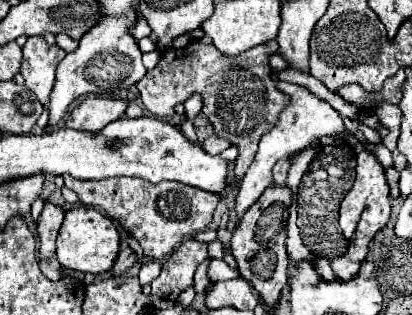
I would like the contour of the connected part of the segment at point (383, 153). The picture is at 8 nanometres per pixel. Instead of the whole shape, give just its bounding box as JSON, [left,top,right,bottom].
[364,142,393,169]

